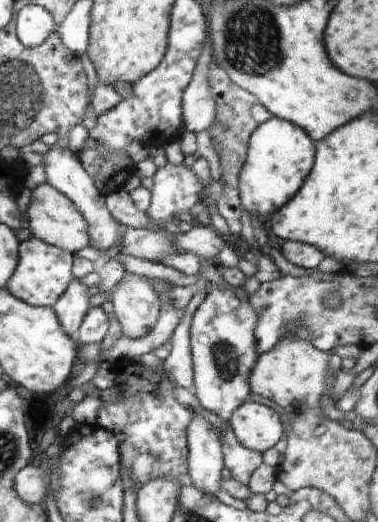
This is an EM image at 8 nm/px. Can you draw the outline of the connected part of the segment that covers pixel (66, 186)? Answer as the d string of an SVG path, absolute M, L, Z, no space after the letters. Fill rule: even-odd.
M52 147L42 157L42 167L46 173L46 182L60 193L63 193L72 200L72 203L80 209L88 223L88 235L90 235L90 246L97 248L100 255L107 255L106 251L110 247L121 247L122 237L126 233L126 225L122 225L111 217L105 205L105 196L96 189L92 177L86 173L85 167L80 163L78 156L69 148Z

